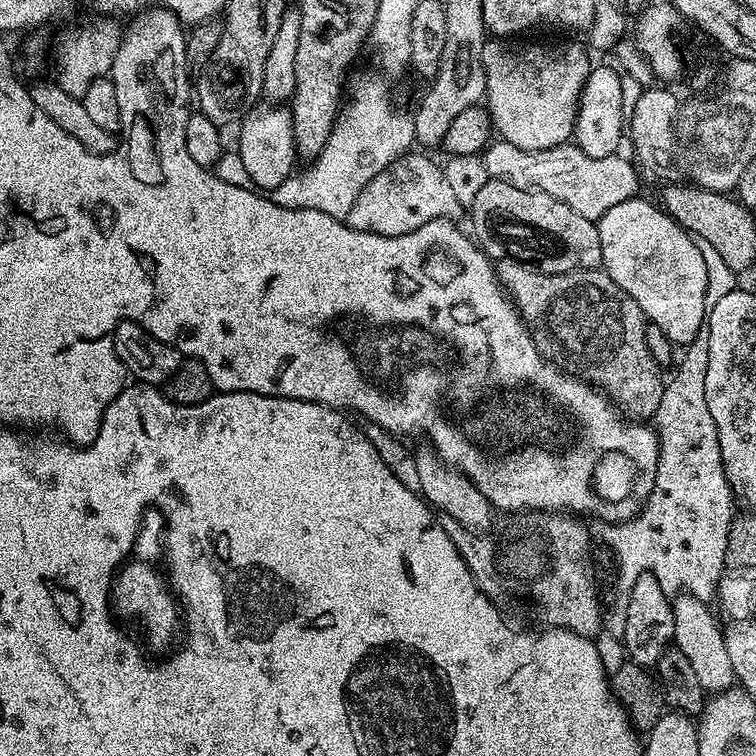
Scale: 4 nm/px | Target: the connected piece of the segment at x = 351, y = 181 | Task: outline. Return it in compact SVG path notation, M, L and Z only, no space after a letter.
M358 91L358 102L345 101L336 115L330 138L306 170L297 171L269 191L272 201L283 208L320 210L331 217L347 219L358 194L398 157L415 143L415 126L411 113L394 108L374 108L374 96Z

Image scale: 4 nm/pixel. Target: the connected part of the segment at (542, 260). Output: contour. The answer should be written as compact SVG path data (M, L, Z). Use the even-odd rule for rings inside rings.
M489 178L475 195L470 213L472 213L473 228L471 231L489 257L505 256L521 262L531 262L545 272L578 272L596 270L601 267L602 242L597 221L582 218L582 214L578 214L578 210L570 210L570 206L566 206L566 202L558 202L558 198L554 198L550 194L534 192L531 188L510 186L510 182Z

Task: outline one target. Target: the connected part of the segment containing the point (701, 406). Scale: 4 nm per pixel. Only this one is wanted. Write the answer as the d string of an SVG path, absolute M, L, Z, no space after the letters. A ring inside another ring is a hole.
M701 329L697 340L683 347L682 358L675 365L676 373L664 386L662 400L654 417L656 439L660 441L660 457L656 463L656 477L652 493L640 509L630 528L622 533L624 553L618 563L625 585L631 586L640 572L652 572L667 594L688 593L708 602L713 599L717 584L726 568L728 535L732 529L734 497L728 480L724 477L718 430L706 406L706 368L708 363L707 329Z

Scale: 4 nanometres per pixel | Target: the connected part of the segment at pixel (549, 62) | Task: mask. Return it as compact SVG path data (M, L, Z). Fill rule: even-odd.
M500 38L485 41L481 62L485 69L488 114L495 133L522 150L550 149L567 143L574 132L578 104L592 63L574 42L556 47L528 44L516 48Z

